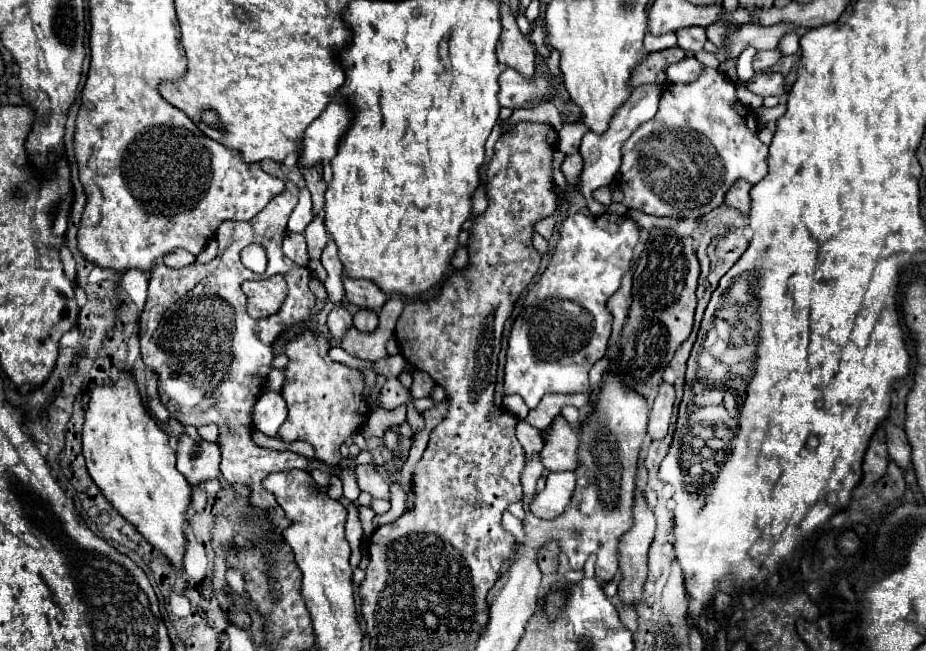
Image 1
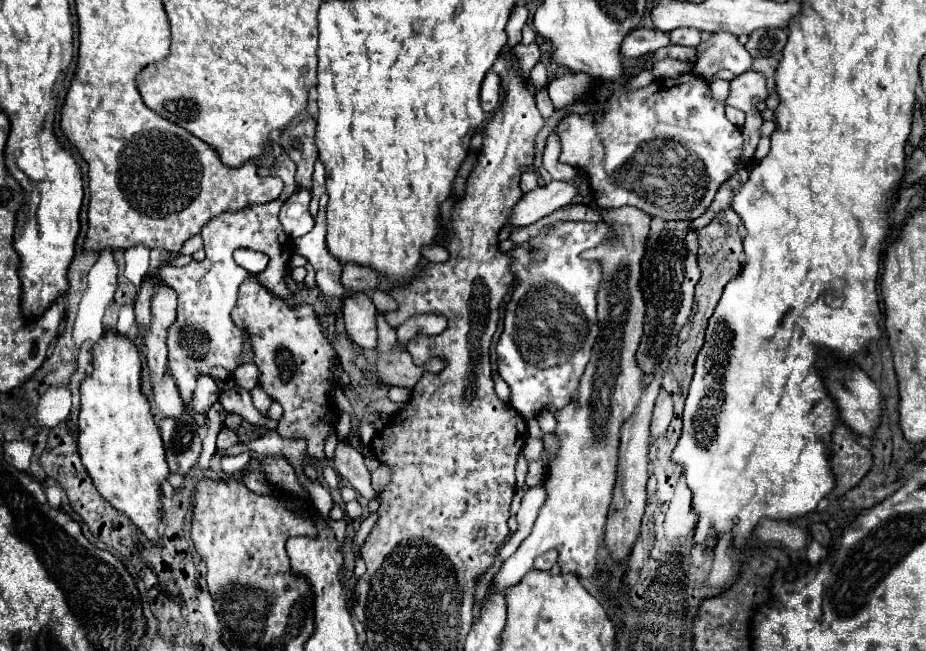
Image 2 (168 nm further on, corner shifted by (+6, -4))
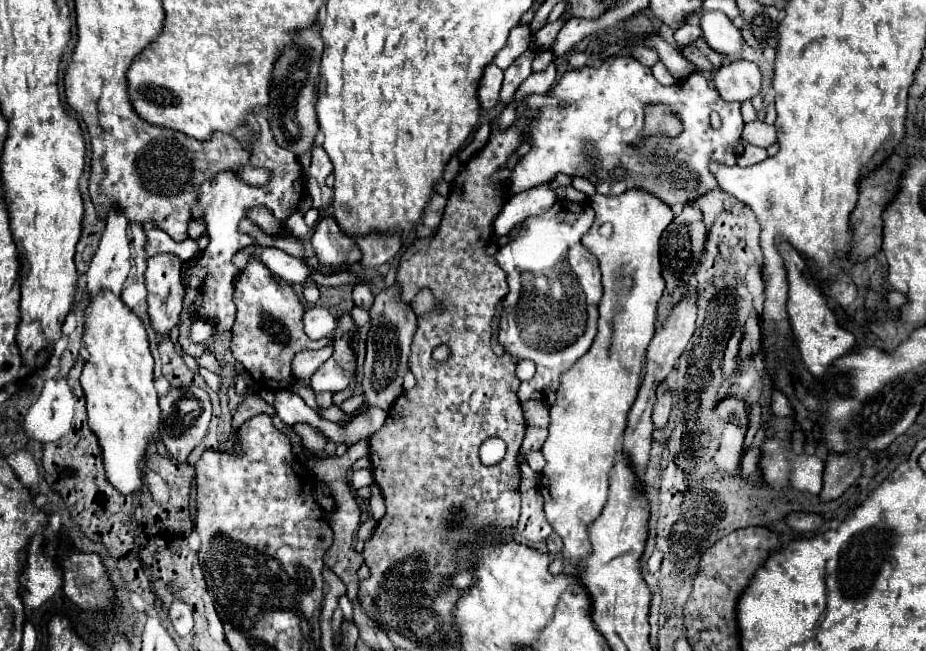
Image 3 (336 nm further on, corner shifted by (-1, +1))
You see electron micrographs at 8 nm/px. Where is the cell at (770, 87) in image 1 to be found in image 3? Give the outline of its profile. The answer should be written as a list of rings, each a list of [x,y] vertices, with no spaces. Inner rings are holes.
[[[735,60],[735,62],[723,64],[715,72],[713,84],[725,100],[743,102],[743,100],[751,100],[761,92],[763,74],[755,62]]]

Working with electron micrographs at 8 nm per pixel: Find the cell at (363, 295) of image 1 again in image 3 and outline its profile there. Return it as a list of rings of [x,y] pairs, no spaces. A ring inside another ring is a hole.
[[[371,234],[371,236],[357,236],[355,238],[359,250],[361,250],[361,266],[363,268],[379,268],[395,258],[401,250],[399,236],[387,236],[387,234]]]

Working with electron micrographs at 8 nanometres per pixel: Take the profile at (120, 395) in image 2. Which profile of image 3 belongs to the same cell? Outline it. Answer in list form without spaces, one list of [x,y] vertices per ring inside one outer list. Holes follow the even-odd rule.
[[[103,290],[85,312],[85,344],[89,360],[81,374],[81,386],[87,400],[89,428],[99,440],[107,482],[123,496],[141,492],[141,466],[147,448],[159,438],[161,408],[153,386],[153,356],[149,352],[143,322],[117,298]]]

